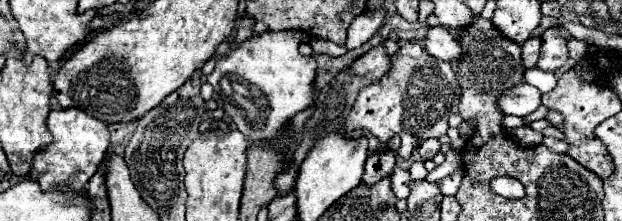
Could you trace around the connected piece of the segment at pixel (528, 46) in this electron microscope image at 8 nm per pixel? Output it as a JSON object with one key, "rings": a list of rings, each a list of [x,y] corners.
{"rings":[[[528,38],[522,44],[522,62],[524,62],[524,68],[534,68],[536,66],[538,52],[540,52],[540,38]]]}

